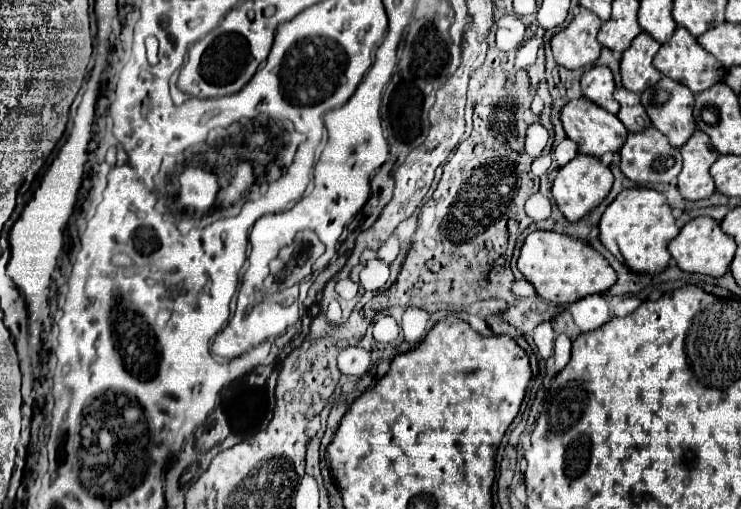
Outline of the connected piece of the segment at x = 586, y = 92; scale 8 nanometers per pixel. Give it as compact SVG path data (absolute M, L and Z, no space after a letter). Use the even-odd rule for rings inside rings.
M591 67L581 77L583 97L593 101L595 105L611 111L613 115L619 111L619 103L613 99L615 81L609 67Z

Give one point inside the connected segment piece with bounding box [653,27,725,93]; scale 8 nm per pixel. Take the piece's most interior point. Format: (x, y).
(682, 59)

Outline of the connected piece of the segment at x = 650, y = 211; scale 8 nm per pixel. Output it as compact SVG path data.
M625 189L605 209L599 223L601 243L617 257L619 263L627 265L637 273L661 273L669 265L667 245L679 235L671 207L667 199L653 189Z

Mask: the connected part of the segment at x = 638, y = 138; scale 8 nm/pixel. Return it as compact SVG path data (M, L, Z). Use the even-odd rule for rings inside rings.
M655 127L639 133L629 133L625 145L621 147L621 171L635 183L675 183L681 171L681 153L671 147L667 137Z

